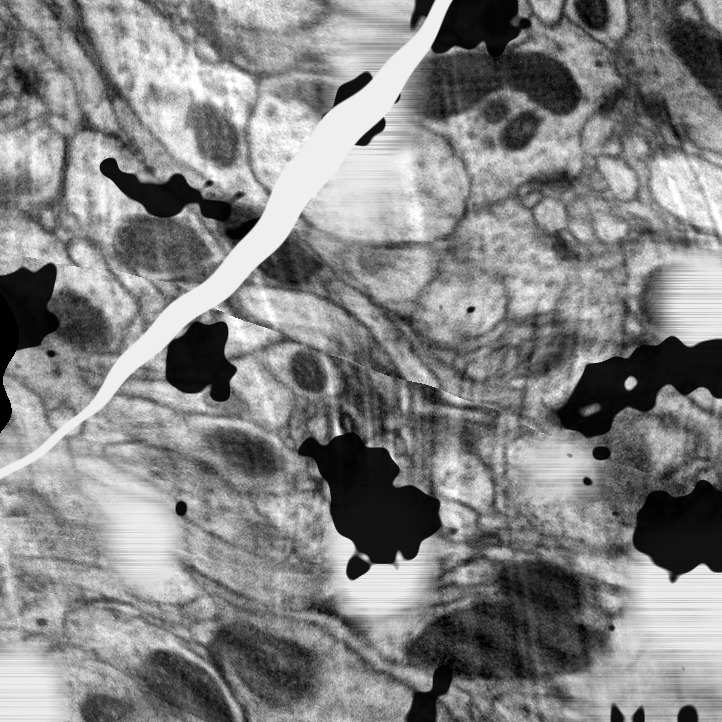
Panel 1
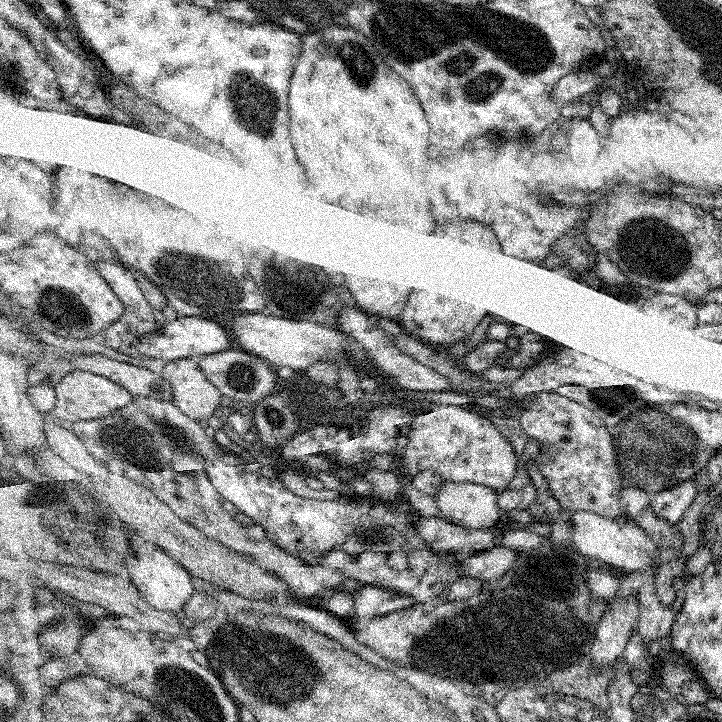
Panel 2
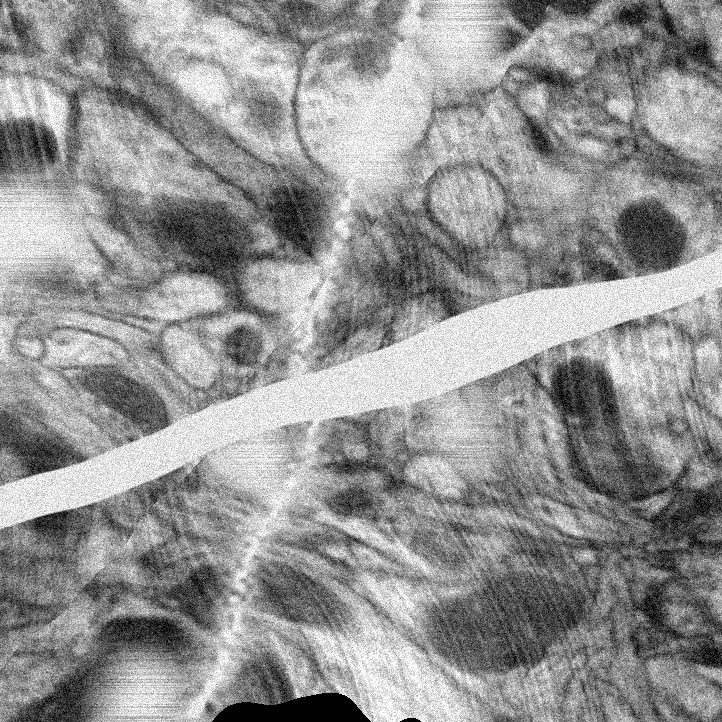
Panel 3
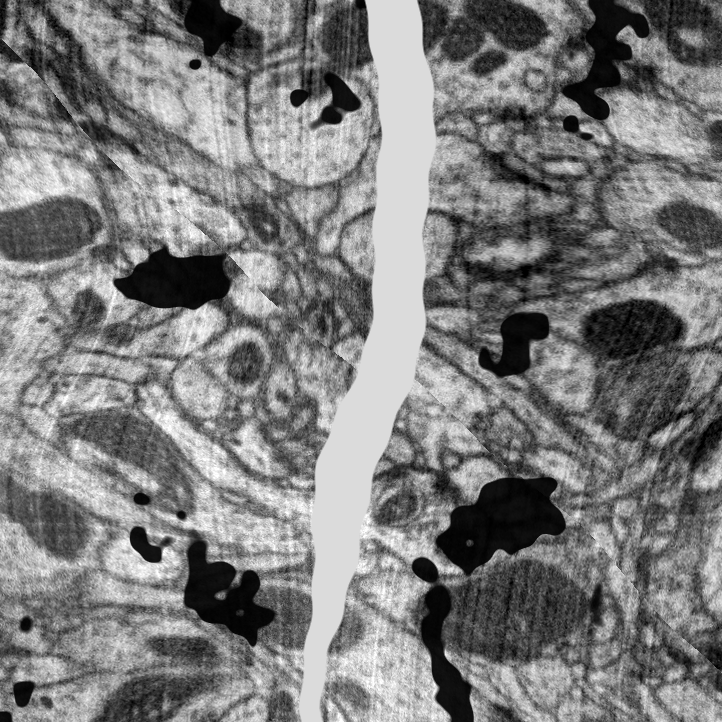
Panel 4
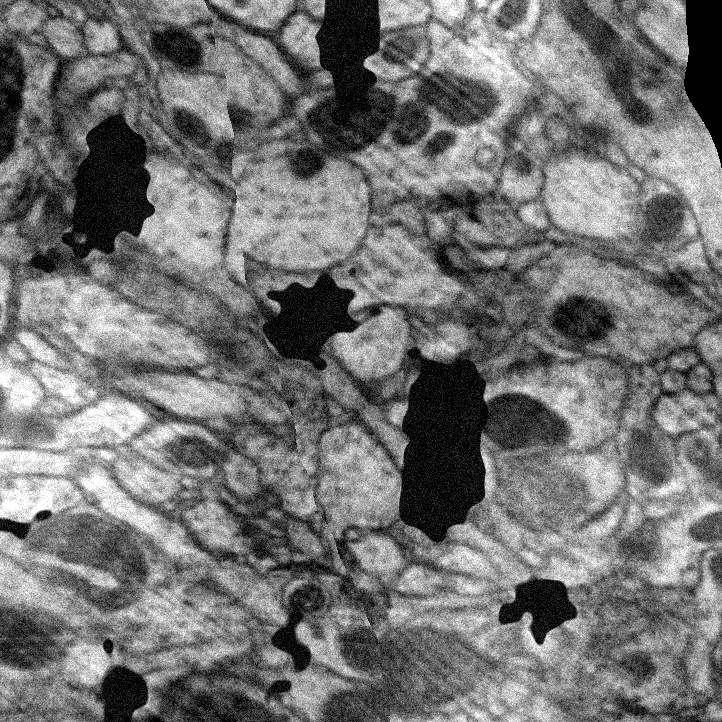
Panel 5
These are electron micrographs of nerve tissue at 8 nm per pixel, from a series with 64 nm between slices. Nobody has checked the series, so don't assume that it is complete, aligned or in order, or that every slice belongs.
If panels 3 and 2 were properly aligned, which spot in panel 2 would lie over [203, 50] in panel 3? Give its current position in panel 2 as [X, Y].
[192, 55]

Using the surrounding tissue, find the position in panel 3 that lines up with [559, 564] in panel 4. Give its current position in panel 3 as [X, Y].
[549, 572]

